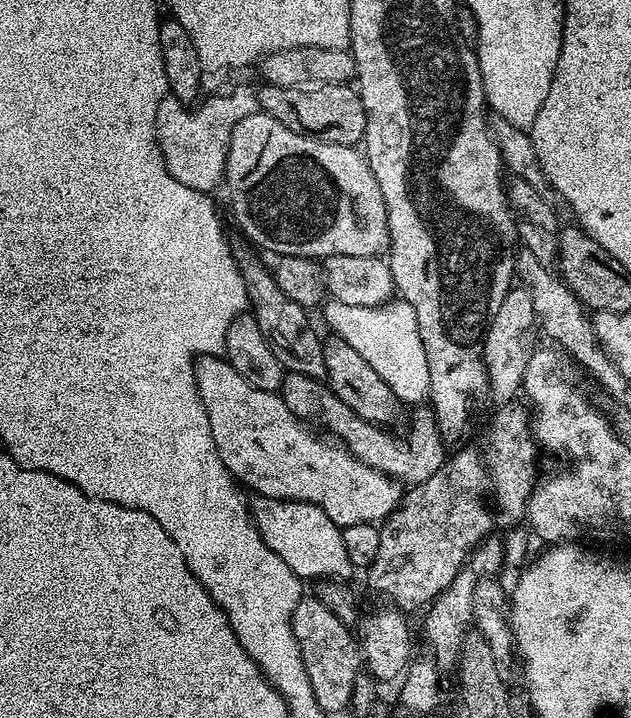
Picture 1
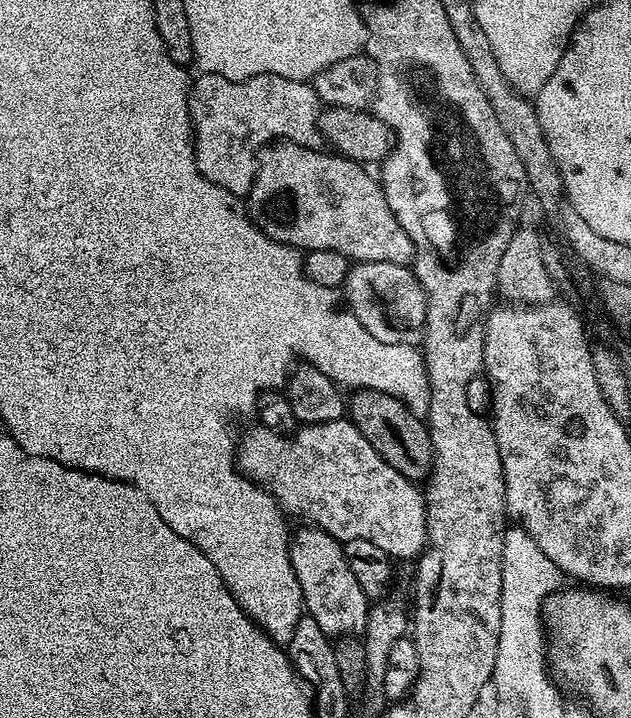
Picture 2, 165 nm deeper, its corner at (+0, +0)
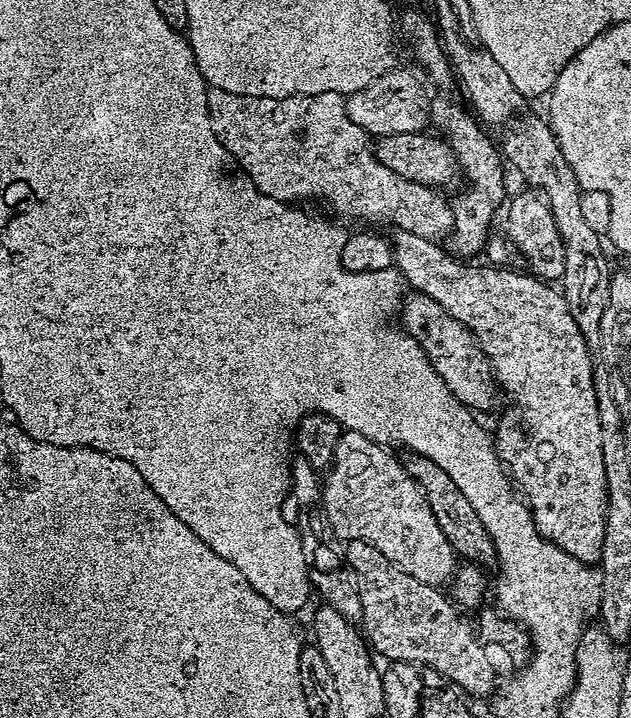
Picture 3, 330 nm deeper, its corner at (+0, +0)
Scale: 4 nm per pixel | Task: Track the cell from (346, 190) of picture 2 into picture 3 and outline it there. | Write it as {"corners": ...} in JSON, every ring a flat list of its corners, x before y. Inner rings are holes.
{"corners":[[397,228,391,233,390,241,392,246,392,263,396,271,400,273,403,283,411,291,421,292,430,298,434,298,434,302,438,302,438,306,442,306,442,310,446,310,446,314,450,314,458,322,462,322,462,326,466,326,471,330,476,343,484,351,488,365,492,367,492,375,496,377,499,391,502,393,503,399,504,396,508,399,508,409,501,414,500,421,496,424,496,432,494,428,496,457,503,464,504,471,508,473,508,479,512,481,517,493,522,497,524,503,532,509,532,517,536,523,538,534,542,538,549,540,554,546,558,546,566,554,570,554,570,558,578,558,578,562,583,564,595,565,602,554,602,538,606,530,606,510,608,509,606,468,602,466,602,426,598,422,594,363,592,364,593,353,584,340,584,335,578,330,578,322,574,322,574,318,570,318,570,306,566,306,563,295,557,289,555,292,552,289,555,287,551,283,537,280,535,276,527,271,511,272,511,267,508,266,467,268,464,265,467,263,457,259,443,243,427,240,426,238,418,238,418,234,410,234,401,228]]}

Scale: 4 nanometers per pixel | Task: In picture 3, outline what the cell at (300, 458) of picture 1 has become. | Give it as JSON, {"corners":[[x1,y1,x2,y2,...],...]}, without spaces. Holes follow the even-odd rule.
{"corners":[[341,431,340,441,334,450,332,463,322,480,322,503,328,519,328,527,341,542,361,540,374,550,379,550,398,570,410,574,423,584,443,585,453,575,458,564,458,557,453,552,450,542,446,542,446,534,438,530,438,522,434,514,430,514,430,506,420,493,420,488,412,481,403,463,391,456,389,449,376,444,357,432]]}

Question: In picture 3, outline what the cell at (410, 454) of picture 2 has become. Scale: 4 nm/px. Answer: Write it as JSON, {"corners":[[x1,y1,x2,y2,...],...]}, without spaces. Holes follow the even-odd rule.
{"corners":[[409,455,407,459,403,461,404,469,408,471,412,481,419,486,420,493,430,506,430,514,434,514,434,519,438,522,438,530,442,530,442,534,446,534,446,542,450,542,457,557,461,561,471,562,477,566,495,565,494,542,490,538,490,534,486,534,486,526,482,526,482,518,478,518,478,514,474,514,474,506,470,506,470,502,466,502,462,490,458,490,458,486,454,486,454,482,450,482,450,478,446,478,446,474,442,470,438,470,438,466,434,466,434,462,413,455]]}

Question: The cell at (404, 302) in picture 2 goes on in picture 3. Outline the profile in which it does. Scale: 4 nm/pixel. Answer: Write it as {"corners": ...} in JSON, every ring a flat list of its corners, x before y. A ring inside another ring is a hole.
{"corners":[[409,291,400,301,399,323,408,336,418,342,424,357,434,366,434,370,452,391,452,399,464,404,473,413,488,412,498,400,498,385,492,375,492,367,484,356,484,351,476,343,472,332,462,322,458,322,434,298,421,292]]}

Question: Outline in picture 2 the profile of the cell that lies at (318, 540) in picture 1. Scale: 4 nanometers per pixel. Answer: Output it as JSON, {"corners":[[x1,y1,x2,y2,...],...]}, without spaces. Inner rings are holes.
{"corners":[[300,526,291,533,288,553,302,590,304,612,322,626,330,638,354,636,363,633,370,607,370,598,358,586,350,566,346,562,343,543,335,540,326,530,315,526]]}

